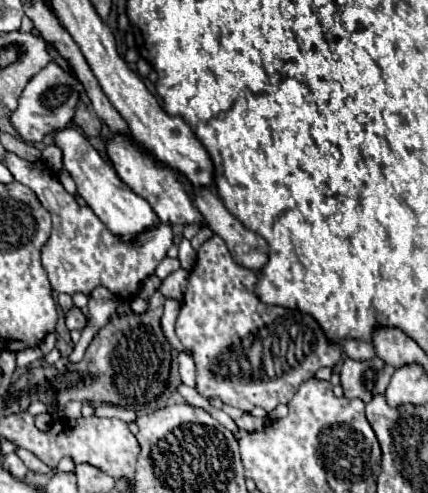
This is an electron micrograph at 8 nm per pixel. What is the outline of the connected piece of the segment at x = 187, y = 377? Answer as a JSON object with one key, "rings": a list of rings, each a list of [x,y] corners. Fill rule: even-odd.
{"rings":[[[175,352],[175,358],[179,362],[179,372],[181,372],[183,384],[195,388],[197,386],[197,382],[195,382],[195,362],[185,352]]]}

